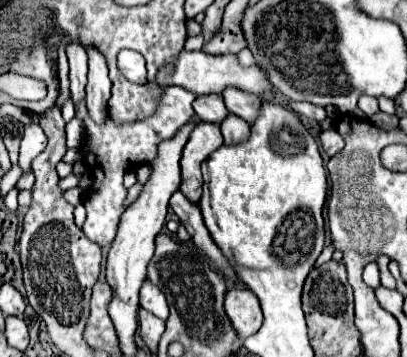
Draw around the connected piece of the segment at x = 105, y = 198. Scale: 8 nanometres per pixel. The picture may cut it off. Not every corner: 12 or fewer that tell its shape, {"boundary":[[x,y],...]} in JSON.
{"boundary":[[167,86],[157,116],[93,124],[85,160],[95,160],[83,234],[111,246],[125,212],[129,160],[153,162],[193,116],[195,96]]}

